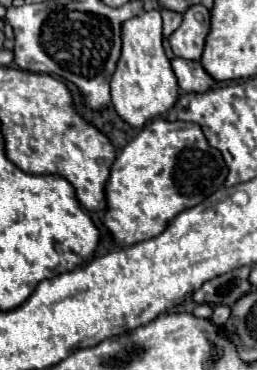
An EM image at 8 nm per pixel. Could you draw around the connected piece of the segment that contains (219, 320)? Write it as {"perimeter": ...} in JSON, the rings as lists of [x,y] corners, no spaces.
{"perimeter":[[[215,306],[213,314],[209,316],[209,322],[215,324],[215,326],[223,326],[227,322],[229,314],[231,314],[231,308],[227,308],[227,306]]]}

